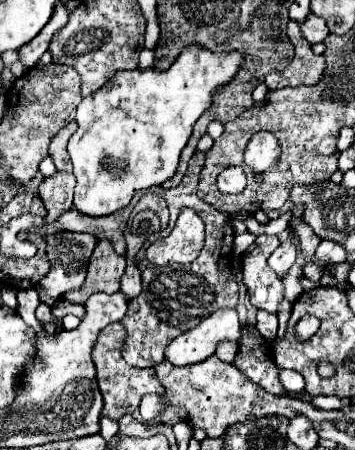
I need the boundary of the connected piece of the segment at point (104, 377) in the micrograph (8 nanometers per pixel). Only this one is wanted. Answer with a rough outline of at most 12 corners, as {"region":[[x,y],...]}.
{"region":[[122,323],[100,331],[92,359],[102,415],[139,418],[142,395],[164,393],[154,369],[122,359]]}

